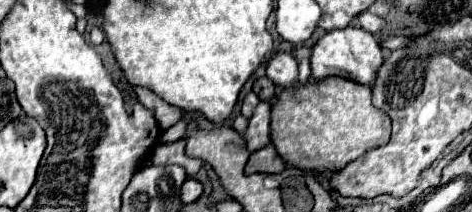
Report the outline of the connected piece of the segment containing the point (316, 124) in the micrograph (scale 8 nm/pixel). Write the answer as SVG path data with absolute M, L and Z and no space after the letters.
M329 78L329 82L307 82L297 90L281 92L271 108L271 142L275 144L281 158L305 172L323 174L339 172L367 152L385 146L391 138L391 120L383 110L377 110L371 102L371 88L357 86L357 82L345 82L341 78Z

